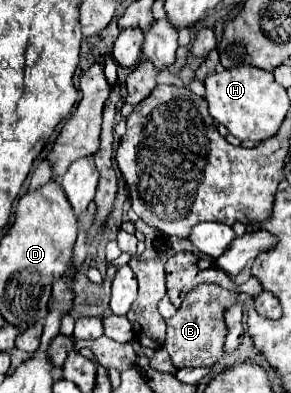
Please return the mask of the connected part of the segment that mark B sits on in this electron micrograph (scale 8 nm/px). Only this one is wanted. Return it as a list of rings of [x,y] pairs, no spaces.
[[[200,284],[195,287],[181,303],[179,311],[167,319],[167,339],[163,349],[171,355],[175,369],[181,367],[213,367],[213,363],[221,357],[225,337],[227,337],[227,323],[225,311],[235,305],[237,301],[235,291],[227,291],[217,284]]]

